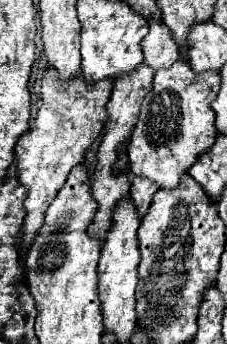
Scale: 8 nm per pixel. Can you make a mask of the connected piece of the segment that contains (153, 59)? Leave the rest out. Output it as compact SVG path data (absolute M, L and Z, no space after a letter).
M150 22L150 32L142 40L144 50L144 62L158 68L170 68L180 58L180 46L172 38L172 32L164 22Z

